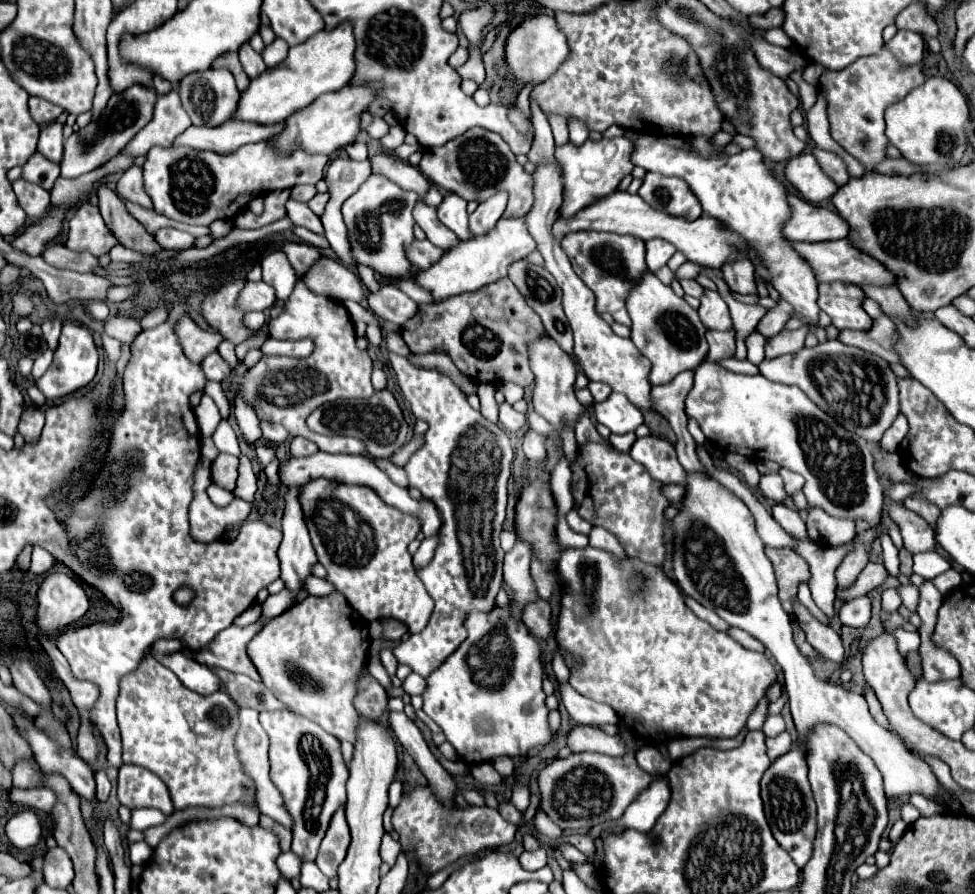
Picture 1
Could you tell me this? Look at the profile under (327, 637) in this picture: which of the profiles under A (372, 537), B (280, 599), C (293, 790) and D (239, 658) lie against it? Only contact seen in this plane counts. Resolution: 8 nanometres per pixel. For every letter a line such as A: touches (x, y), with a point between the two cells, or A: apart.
A: touches (352, 607)
B: touches (282, 612)
C: touches (314, 722)
D: touches (250, 657)

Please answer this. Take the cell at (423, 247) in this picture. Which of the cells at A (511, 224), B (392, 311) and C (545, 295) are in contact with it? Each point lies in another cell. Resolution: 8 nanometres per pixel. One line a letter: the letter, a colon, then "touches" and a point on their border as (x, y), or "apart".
A: touches (434, 263)
B: apart
C: apart

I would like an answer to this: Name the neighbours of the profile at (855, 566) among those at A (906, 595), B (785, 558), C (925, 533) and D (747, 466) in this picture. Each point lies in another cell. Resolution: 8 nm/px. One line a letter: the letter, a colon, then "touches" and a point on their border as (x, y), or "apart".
A: apart
B: apart
C: apart
D: apart

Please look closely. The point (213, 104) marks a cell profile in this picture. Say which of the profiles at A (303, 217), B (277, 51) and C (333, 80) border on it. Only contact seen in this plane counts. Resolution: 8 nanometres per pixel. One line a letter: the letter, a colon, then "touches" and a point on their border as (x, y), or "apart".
A: apart
B: apart
C: touches (236, 105)

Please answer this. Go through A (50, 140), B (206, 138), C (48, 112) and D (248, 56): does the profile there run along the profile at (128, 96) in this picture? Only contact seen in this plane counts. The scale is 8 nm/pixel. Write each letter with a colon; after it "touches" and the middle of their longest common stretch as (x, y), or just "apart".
A: touches (63, 151)
B: apart
C: apart
D: apart

